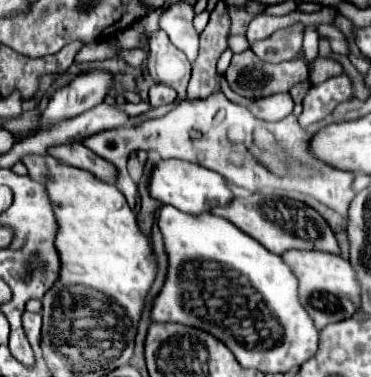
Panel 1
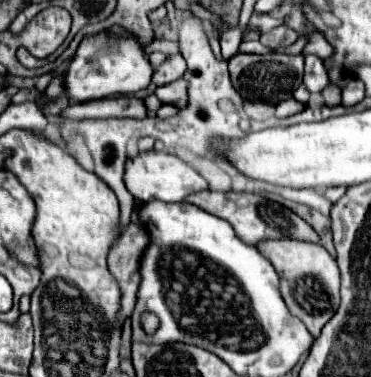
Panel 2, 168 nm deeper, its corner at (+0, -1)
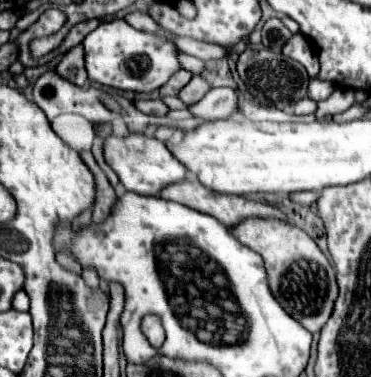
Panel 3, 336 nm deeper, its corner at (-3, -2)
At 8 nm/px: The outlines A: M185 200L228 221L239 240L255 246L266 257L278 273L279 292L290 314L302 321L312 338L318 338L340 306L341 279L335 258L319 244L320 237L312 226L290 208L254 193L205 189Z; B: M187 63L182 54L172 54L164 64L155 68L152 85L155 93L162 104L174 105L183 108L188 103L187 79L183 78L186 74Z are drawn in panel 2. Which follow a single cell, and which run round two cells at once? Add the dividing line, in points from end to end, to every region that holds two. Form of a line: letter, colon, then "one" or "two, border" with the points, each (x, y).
A: two, border (318, 243), (297, 238), (272, 238), (263, 239), (255, 246)
B: two, border (182, 78), (177, 78), (166, 84), (154, 87)

